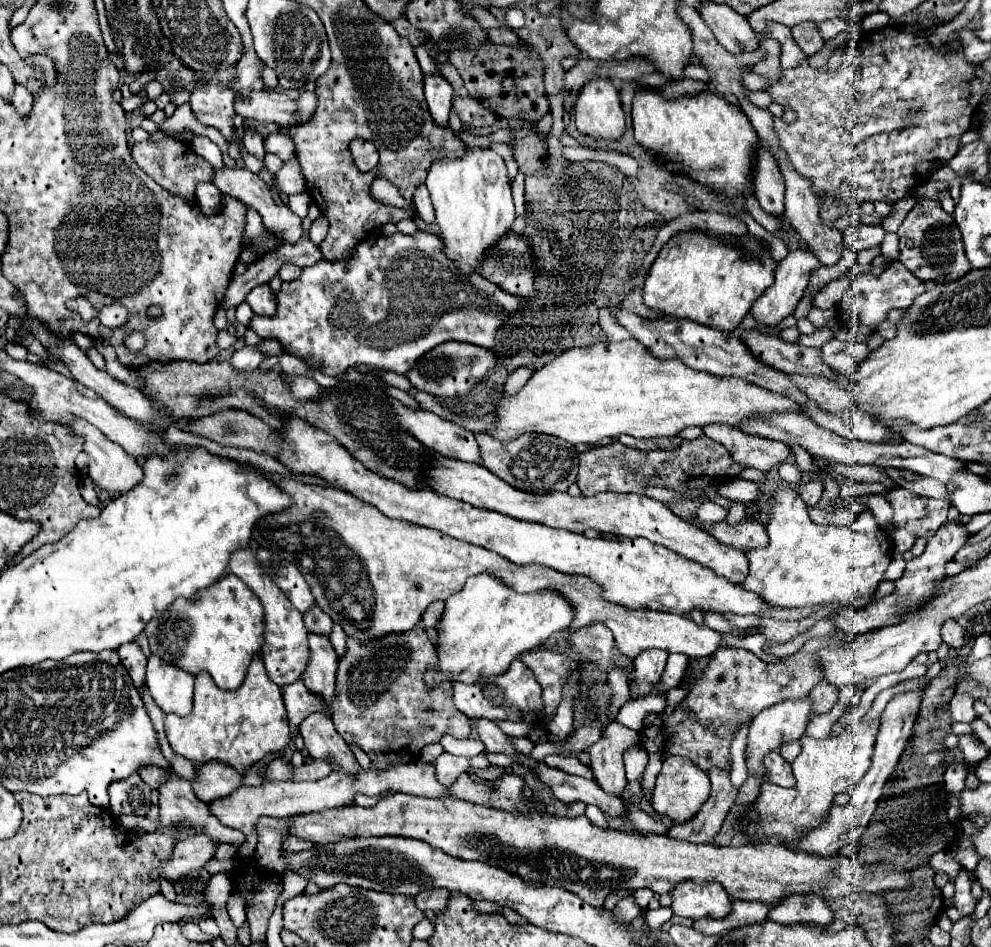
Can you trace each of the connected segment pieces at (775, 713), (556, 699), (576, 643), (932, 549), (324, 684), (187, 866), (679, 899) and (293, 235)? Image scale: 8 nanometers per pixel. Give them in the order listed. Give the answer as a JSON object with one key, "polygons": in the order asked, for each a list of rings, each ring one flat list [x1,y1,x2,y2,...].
{"polygons":[[[798,699,798,701,784,701,772,707,766,707,748,729,748,745,746,745,746,767,750,777,768,777,768,771,764,769,764,757,772,751,780,751,780,745,796,741,804,735,808,725,808,713,810,713,810,699]],[[534,649,528,651,520,657,528,667,534,671,536,681,542,685,542,695,544,695,544,711,540,713,542,717,542,727,550,723,552,715,556,713,556,707,562,699,562,685,564,677,568,671,576,669,578,663,572,659,564,659,562,653,554,653,548,649]],[[594,623,590,627,582,627,578,631,570,631,570,651,580,661,590,661,602,673,610,673,612,667,622,667,628,675,634,673,634,663,628,657,616,657,612,653,614,639,612,631,602,623]],[[944,523,944,527,940,527,940,531,938,531,932,539,928,539,926,551,924,551,920,557,914,557,912,561,906,563,906,571,904,571,904,575,896,581,896,589,894,589,896,605,902,605,902,601,904,601,906,597,922,597,926,591,930,591,932,585,934,585,934,581,944,575,946,563,952,561,954,555,956,555,956,551,966,545,966,539,968,539,968,537,970,537,970,535,966,533,964,525,960,525,960,523]],[[310,635,310,663,304,675,304,685,314,695,320,695,330,709,334,699,334,685,336,685,336,663,338,657,330,645,330,639,324,635]],[[194,833,188,839,176,843,172,859,164,861,162,869,172,881,178,881,188,871,202,869,206,865,206,861,210,861,214,857,218,845,220,845,220,841,214,841,212,837,208,837,204,833]],[[684,881,676,885,672,895,674,913,680,917,688,917,692,921,702,917,724,919,732,913,732,903,720,883,696,885,694,881]],[[224,167,224,169,214,169,214,177,212,177,212,183,224,193,224,195,230,195,230,197,236,197,238,201,242,201,246,207,252,207,256,209,262,219,264,219,264,227,268,231,274,231,274,233,280,233,284,237,286,243,296,243,300,241,302,237,302,219,298,215,294,215,284,203,282,203,282,197,276,189,272,189,270,185,266,185,256,173,248,171,248,169,242,169,242,167]]]}

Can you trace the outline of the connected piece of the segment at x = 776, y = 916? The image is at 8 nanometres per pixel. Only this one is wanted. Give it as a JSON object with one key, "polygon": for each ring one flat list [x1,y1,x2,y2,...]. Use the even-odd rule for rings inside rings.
{"polygon":[[806,893,806,895,788,895,778,907,768,913,768,919,774,923,816,923,816,927,826,927,832,923,834,915,826,905,826,899]]}

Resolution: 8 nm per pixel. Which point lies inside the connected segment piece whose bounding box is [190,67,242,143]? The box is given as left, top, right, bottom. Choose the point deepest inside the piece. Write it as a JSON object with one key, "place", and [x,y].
{"place":[212,103]}

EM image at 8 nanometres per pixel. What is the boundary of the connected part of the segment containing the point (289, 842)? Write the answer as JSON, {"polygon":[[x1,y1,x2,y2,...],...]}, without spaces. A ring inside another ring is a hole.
{"polygon":[[284,839,282,841,282,849,288,851,288,853,298,853,298,851,304,851,304,849,312,849,314,843,306,841,306,839]]}

